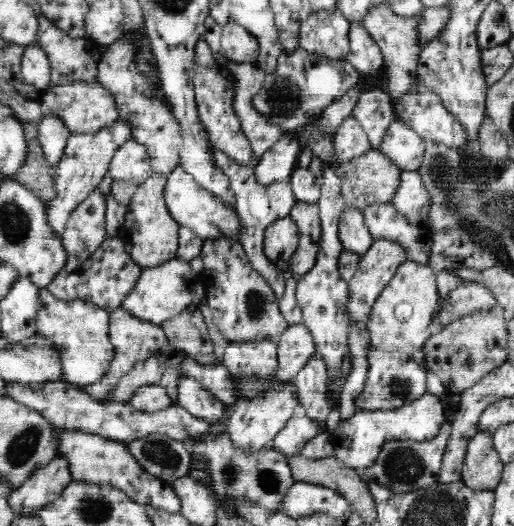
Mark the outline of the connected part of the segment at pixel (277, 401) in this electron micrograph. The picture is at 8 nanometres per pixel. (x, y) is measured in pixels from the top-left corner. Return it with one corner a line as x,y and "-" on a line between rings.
284,382
284,385
276,386
276,389
268,390
267,393
260,394
260,397
257,398
250,398
250,400
247,400
247,398
236,399
232,405
232,413
228,420
226,433
228,434
229,440
232,441
236,449
241,450
241,452
251,452
252,454
271,447
274,437
284,428
287,420
292,418
293,410
298,404
298,386
295,386
295,382

